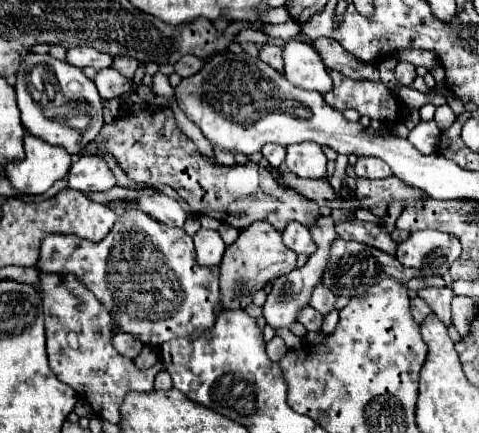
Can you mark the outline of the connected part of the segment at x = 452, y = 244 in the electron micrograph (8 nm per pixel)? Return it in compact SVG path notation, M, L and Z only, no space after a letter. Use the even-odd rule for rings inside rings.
M423 229L409 235L407 241L397 245L397 259L405 267L421 269L423 275L445 275L451 263L461 255L461 243L457 237Z

